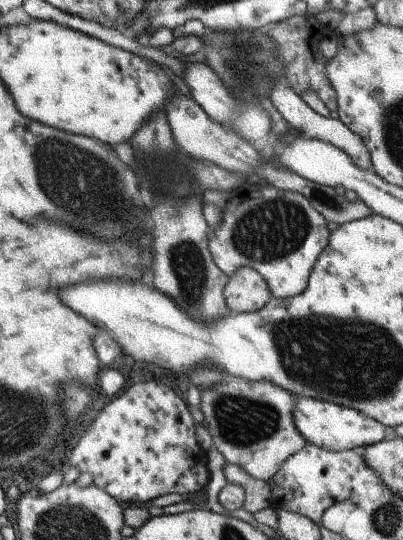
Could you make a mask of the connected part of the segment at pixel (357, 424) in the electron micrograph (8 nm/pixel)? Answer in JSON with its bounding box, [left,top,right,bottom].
[292,397,387,452]

